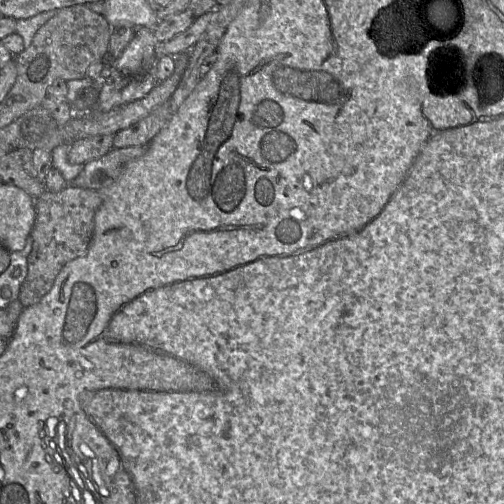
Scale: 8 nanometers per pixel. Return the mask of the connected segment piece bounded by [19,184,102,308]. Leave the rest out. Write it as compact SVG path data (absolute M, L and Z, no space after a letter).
M70 184L59 192L45 190L34 200L36 216L30 233L32 250L27 258L27 275L19 292L19 300L24 308L38 303L49 292L63 266L87 251L94 233L95 214L101 203L98 190Z

